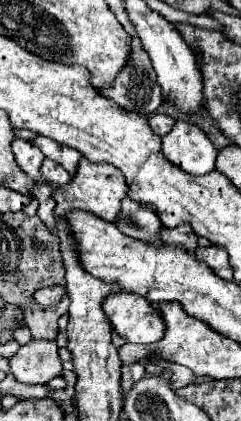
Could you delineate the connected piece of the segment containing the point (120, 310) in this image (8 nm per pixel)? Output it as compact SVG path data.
M131 292L109 294L103 302L103 312L125 342L151 344L163 338L163 318L149 300L143 300L143 296Z

